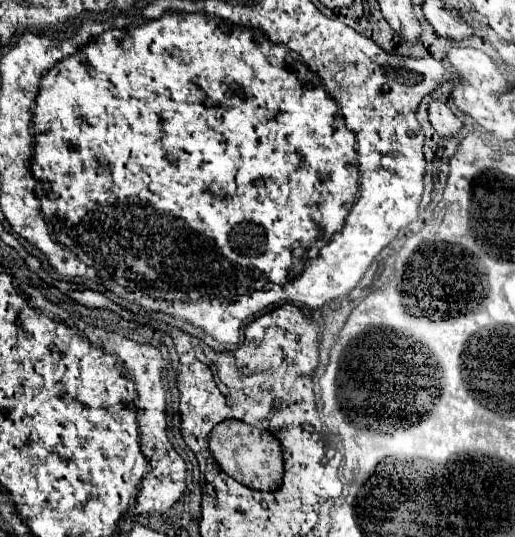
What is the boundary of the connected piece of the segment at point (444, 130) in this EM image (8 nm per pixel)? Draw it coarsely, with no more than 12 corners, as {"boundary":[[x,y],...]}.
{"boundary":[[443,101],[429,105],[429,121],[441,137],[463,127]]}

